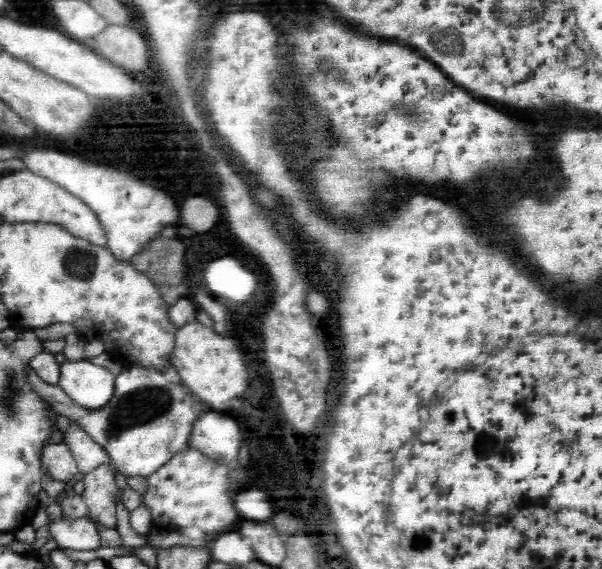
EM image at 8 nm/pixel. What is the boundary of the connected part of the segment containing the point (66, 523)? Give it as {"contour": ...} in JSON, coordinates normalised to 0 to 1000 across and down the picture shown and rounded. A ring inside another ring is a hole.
{"contour":[[[106,907],[80,919],[80,930],[103,967],[159,968],[169,961],[163,928],[146,910]]]}

